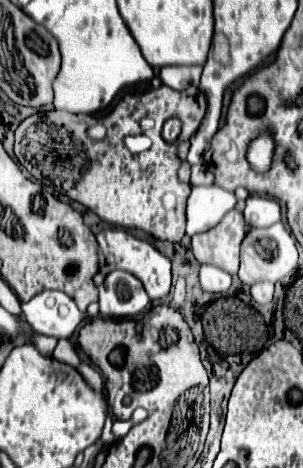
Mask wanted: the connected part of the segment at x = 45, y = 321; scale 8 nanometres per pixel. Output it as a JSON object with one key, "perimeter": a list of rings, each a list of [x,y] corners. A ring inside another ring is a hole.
{"perimeter":[[[45,290],[23,302],[21,310],[33,330],[53,338],[71,338],[85,320],[73,298],[61,290]]]}

